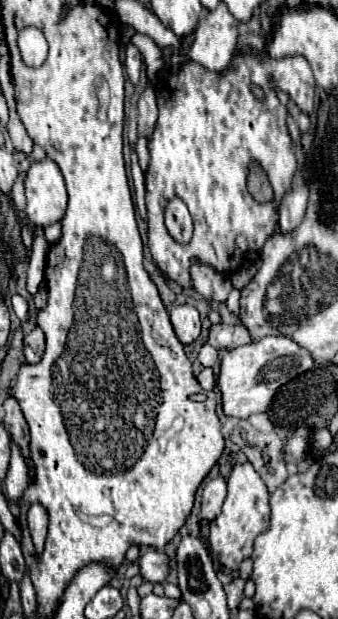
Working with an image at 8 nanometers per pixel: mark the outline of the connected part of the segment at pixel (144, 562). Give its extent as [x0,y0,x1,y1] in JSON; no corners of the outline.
[138,550,168,584]

